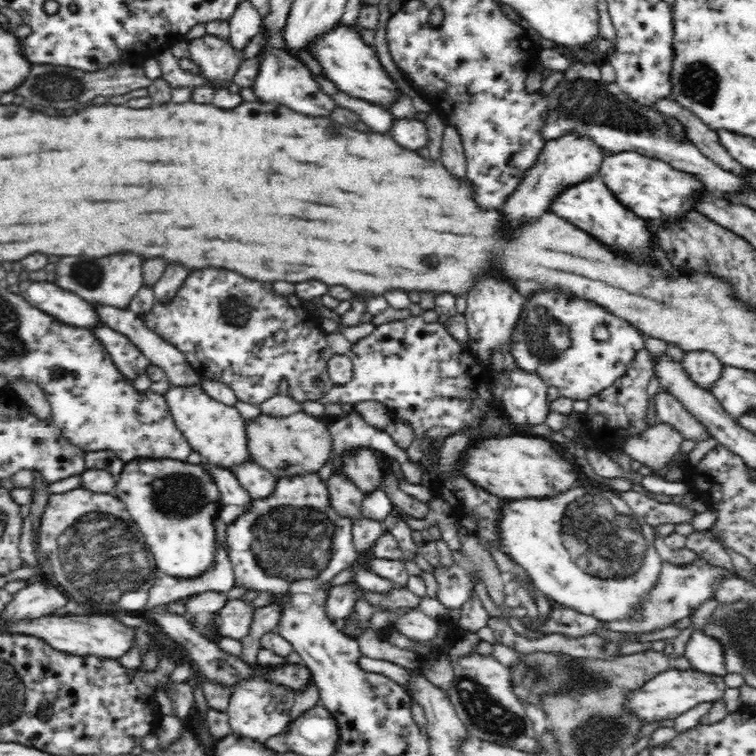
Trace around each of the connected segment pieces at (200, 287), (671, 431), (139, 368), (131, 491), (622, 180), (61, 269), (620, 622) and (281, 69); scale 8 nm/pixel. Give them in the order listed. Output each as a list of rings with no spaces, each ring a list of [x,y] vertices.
[[[204,266],[204,268],[194,268],[188,278],[182,282],[182,286],[174,291],[171,297],[158,297],[154,300],[154,304],[139,316],[146,326],[150,329],[158,332],[162,337],[170,339],[172,344],[175,344],[178,349],[184,352],[184,356],[188,359],[191,367],[197,372],[200,377],[210,378],[211,380],[222,381],[230,388],[232,388],[236,394],[238,400],[242,400],[256,406],[259,406],[261,402],[268,399],[276,393],[280,392],[280,380],[284,378],[288,382],[287,394],[292,399],[300,402],[304,400],[322,400],[331,388],[335,385],[335,382],[330,378],[327,362],[328,359],[334,354],[324,331],[319,326],[318,318],[312,317],[312,314],[308,316],[308,311],[305,311],[304,305],[301,304],[301,299],[294,296],[294,292],[290,294],[277,293],[272,290],[272,286],[268,282],[262,282],[262,280],[250,280],[234,270],[226,270],[226,268],[214,268],[214,266]]]
[[[657,422],[644,435],[629,440],[624,452],[637,465],[645,464],[653,472],[663,472],[673,461],[673,456],[681,448],[685,435],[674,424]]]
[[[96,321],[90,328],[91,335],[97,338],[112,355],[114,363],[125,373],[127,377],[136,378],[146,372],[150,359],[142,352],[142,349],[124,333],[106,325],[102,321]]]
[[[132,458],[120,470],[112,493],[126,505],[158,569],[189,577],[208,566],[216,536],[213,521],[218,517],[217,488],[202,466],[182,460]]]
[[[629,150],[606,153],[598,165],[597,175],[620,204],[651,222],[654,228],[667,217],[676,216],[683,209],[693,207],[696,192],[702,189],[697,180],[674,170],[667,162]]]
[[[112,252],[106,256],[64,256],[56,262],[56,284],[78,293],[88,302],[102,301],[119,307],[128,306],[132,296],[144,283],[144,256],[138,252]]]
[[[695,556],[689,561],[661,559],[659,573],[648,587],[627,609],[626,615],[613,619],[600,619],[602,628],[631,634],[648,633],[676,624],[682,618],[690,617],[702,604],[717,598],[725,583],[736,575],[733,568],[719,565],[702,557]]]
[[[270,44],[268,48],[264,48],[262,51],[264,52],[264,59],[260,64],[253,85],[256,96],[260,95],[260,97],[280,101],[280,103],[292,108],[292,110],[308,112],[312,116],[322,116],[324,112],[334,106],[334,102],[325,96],[315,85],[315,82],[311,80],[310,71],[298,56],[292,54],[289,50],[270,47]]]

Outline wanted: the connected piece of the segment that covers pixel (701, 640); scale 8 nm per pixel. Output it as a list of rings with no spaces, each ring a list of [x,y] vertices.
[[[694,628],[685,646],[684,656],[691,663],[691,668],[707,674],[725,676],[726,644],[716,635]]]

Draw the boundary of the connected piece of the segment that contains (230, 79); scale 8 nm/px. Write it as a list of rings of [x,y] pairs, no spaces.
[[[205,33],[188,41],[188,52],[198,68],[197,75],[214,90],[228,89],[230,84],[234,84],[234,78],[245,62],[242,51],[234,45],[230,35],[222,38]]]

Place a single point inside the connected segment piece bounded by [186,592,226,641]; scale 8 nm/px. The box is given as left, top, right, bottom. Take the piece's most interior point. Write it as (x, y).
(200, 607)

